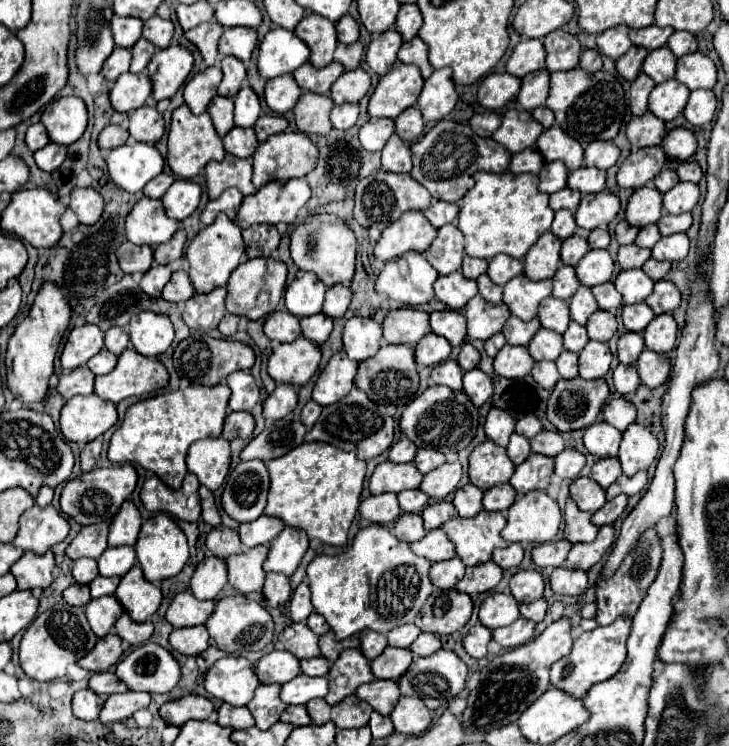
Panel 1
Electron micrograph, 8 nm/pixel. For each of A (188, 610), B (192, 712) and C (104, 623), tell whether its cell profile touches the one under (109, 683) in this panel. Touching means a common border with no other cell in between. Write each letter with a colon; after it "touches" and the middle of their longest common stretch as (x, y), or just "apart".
A: apart
B: apart
C: apart

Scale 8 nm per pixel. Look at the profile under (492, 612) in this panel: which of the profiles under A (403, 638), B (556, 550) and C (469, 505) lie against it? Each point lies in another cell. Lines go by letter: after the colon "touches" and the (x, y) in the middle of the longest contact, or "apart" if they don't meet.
A: apart
B: apart
C: apart

